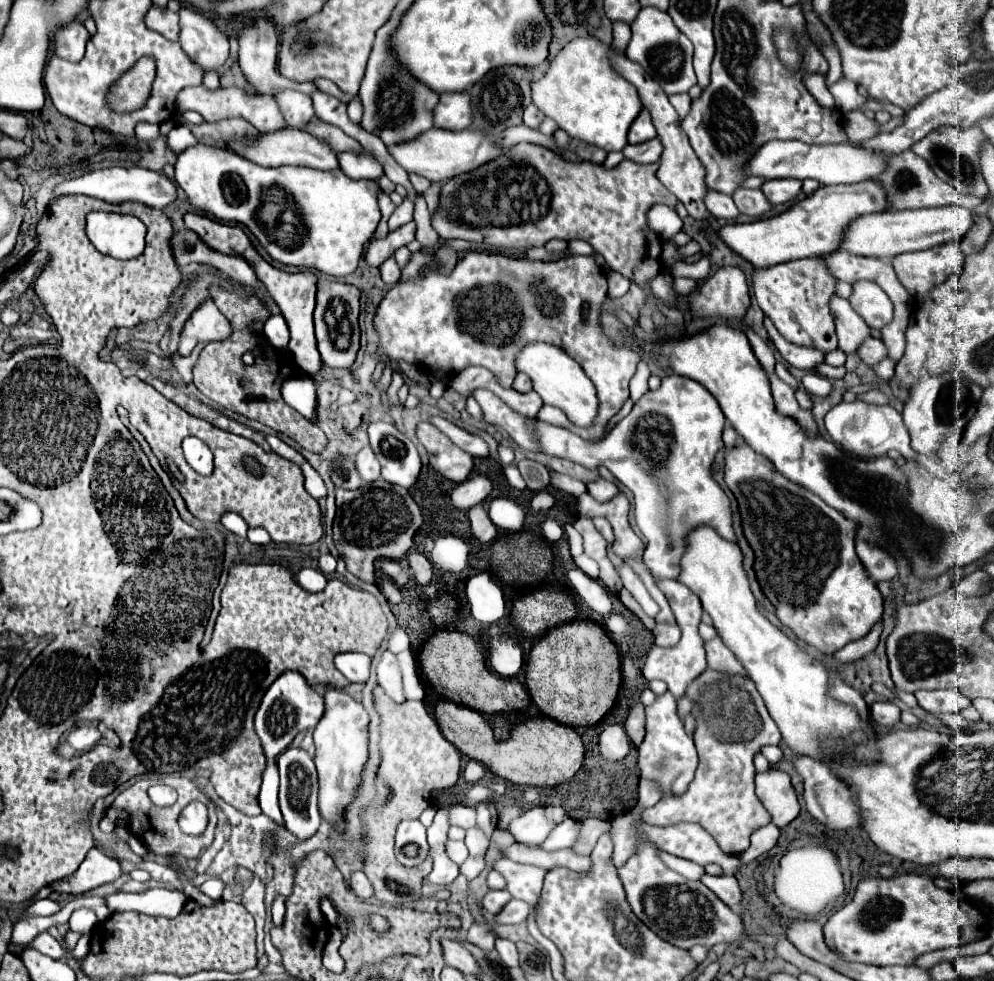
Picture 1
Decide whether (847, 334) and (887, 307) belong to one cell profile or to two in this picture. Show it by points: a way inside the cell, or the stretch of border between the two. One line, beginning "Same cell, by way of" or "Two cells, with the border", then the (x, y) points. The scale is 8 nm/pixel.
Two cells, with the border (847, 298), (852, 309), (871, 328)

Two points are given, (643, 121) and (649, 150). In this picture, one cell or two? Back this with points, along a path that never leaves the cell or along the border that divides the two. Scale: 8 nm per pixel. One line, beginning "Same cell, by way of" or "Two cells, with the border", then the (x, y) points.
Two cells, with the border (628, 144), (644, 143), (644, 141), (649, 141), (650, 139), (653, 139), (657, 136)

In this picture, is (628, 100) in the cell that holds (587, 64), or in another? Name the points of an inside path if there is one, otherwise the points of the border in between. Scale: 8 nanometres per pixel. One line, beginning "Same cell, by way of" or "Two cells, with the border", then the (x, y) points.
Same cell, by way of (623, 95)

